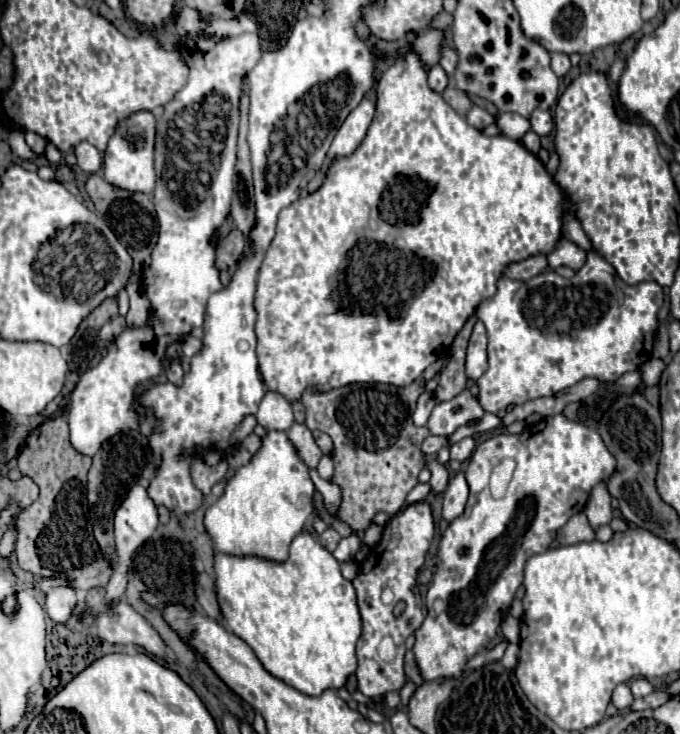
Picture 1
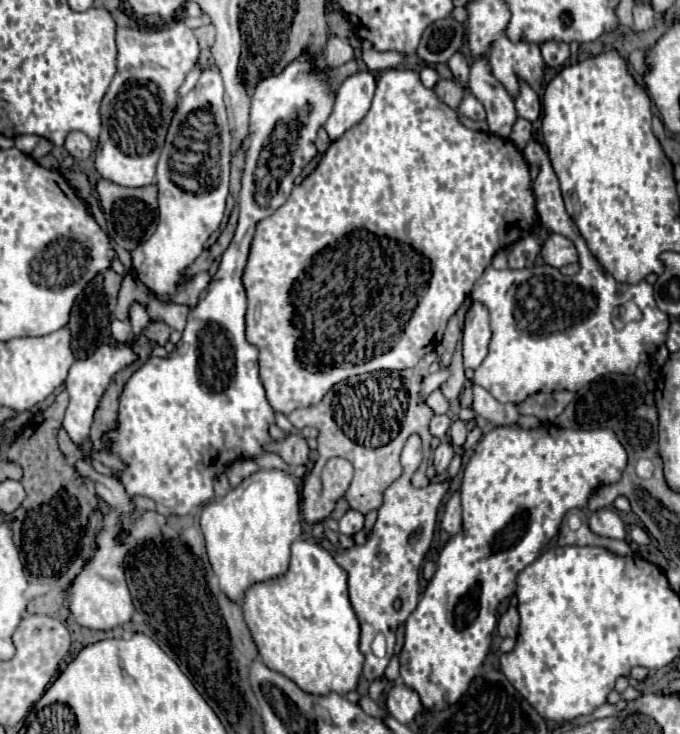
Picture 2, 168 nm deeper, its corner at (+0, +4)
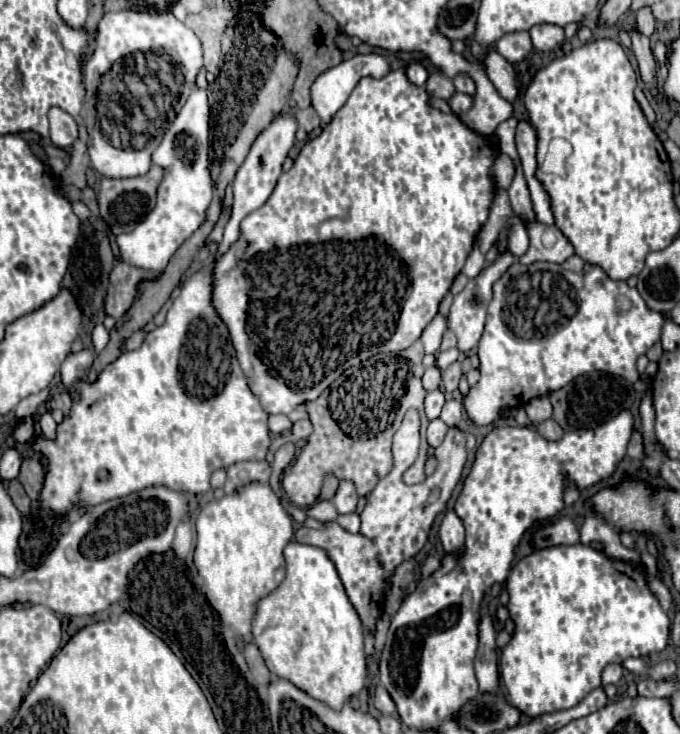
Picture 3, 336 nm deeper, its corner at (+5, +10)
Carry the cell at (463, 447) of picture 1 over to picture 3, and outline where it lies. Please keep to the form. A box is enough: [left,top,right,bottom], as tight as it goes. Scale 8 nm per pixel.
[441,400,463,426]

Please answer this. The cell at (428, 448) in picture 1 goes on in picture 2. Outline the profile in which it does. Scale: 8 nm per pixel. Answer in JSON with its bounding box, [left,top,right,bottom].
[430,416,452,438]

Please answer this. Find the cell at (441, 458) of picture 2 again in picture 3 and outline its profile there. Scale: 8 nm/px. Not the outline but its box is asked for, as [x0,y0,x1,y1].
[427,418,447,448]

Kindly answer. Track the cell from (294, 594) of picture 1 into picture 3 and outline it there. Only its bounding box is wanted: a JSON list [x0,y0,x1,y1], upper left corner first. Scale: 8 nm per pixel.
[253,542,367,710]

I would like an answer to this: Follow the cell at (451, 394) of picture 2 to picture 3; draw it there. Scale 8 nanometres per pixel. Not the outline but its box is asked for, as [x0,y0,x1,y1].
[443,362,461,394]

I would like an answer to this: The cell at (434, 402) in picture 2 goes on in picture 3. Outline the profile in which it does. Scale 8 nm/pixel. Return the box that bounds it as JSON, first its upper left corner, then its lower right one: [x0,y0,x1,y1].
[423,366,441,392]

